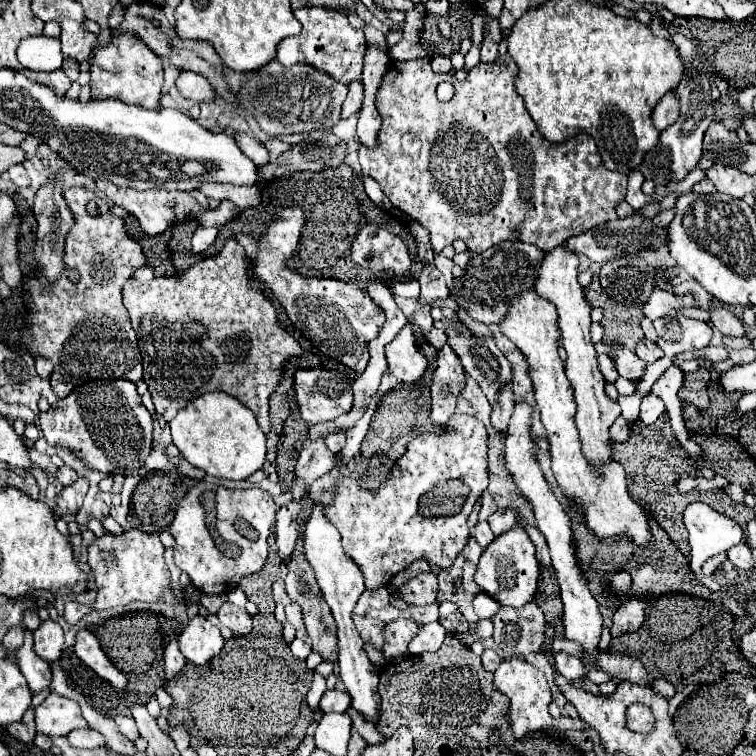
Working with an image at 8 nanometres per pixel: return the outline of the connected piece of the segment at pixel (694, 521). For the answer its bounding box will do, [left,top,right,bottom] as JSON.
[684,502,744,592]

